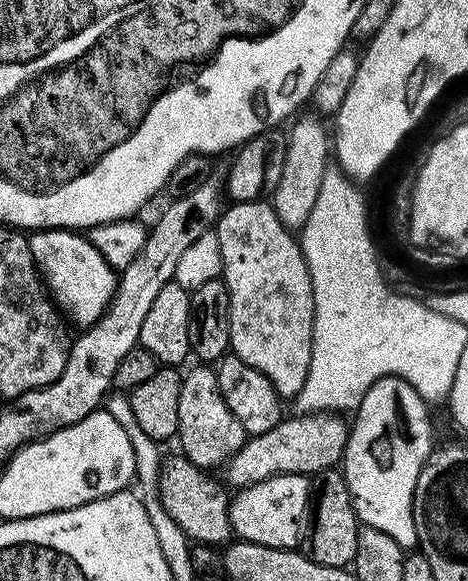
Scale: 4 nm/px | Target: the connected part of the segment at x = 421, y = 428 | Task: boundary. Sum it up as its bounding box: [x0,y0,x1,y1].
[342,377,434,551]

